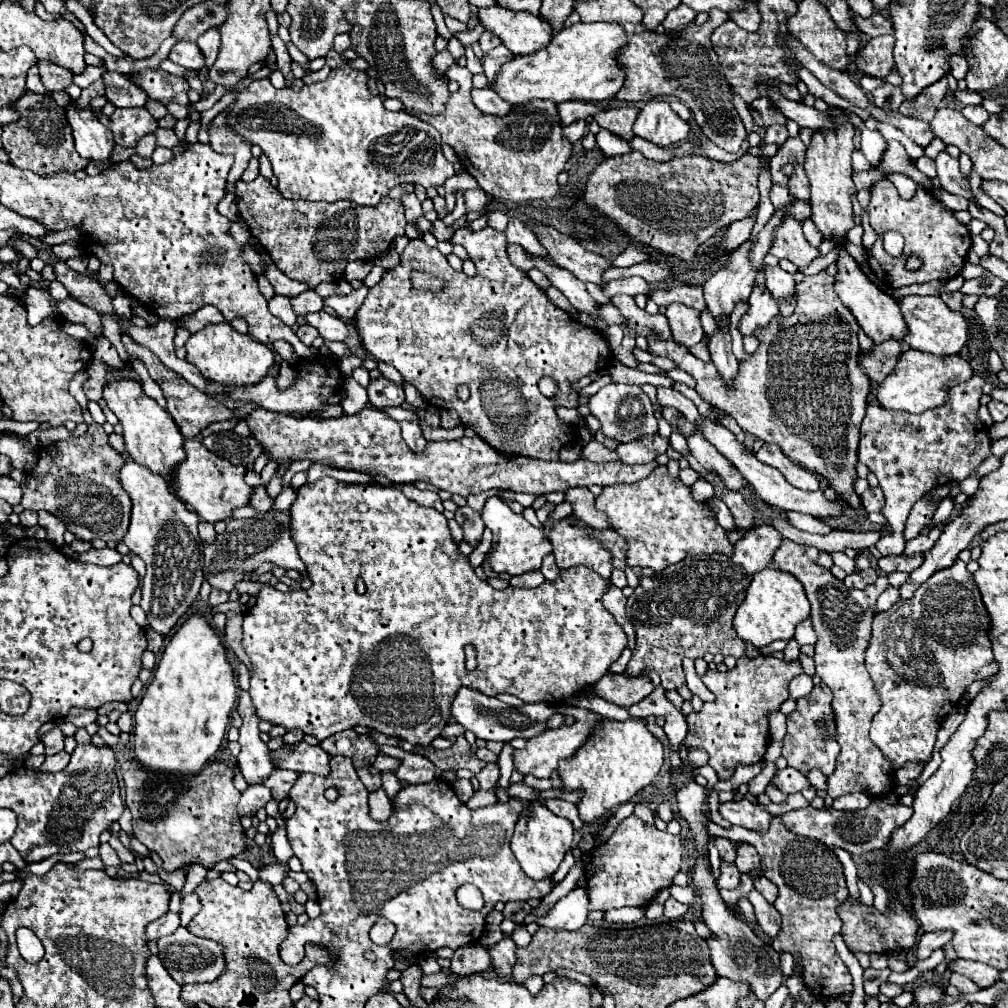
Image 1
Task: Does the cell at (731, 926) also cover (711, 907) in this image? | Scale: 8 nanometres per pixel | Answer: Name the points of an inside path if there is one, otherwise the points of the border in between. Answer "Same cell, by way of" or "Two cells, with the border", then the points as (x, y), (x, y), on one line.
Same cell, by way of (722, 915)

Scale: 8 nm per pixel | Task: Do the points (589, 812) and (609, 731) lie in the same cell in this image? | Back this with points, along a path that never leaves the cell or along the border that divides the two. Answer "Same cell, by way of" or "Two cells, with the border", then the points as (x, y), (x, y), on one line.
Same cell, by way of (594, 802)

